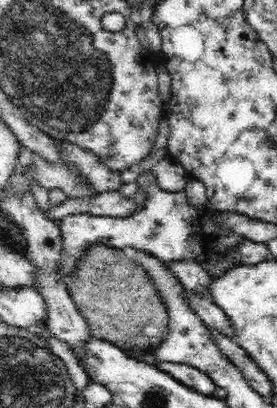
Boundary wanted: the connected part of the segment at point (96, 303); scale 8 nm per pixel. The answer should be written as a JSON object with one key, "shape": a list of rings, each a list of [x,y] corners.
{"shape":[[[97,245],[89,249],[69,290],[77,309],[90,323],[93,338],[111,342],[141,359],[165,341],[170,329],[165,300],[161,299],[147,270],[129,259],[122,248]]]}

